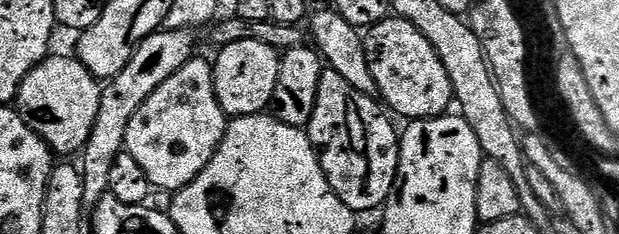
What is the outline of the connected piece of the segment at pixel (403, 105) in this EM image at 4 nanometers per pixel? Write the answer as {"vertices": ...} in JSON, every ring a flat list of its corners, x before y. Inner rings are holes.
{"vertices":[[389,18,367,29,364,49,379,99,397,117,405,116,408,122,428,120,432,116,445,115,451,109,448,107,453,107,450,74,446,74,442,58,438,58,434,46,430,46,426,37,409,20]]}

